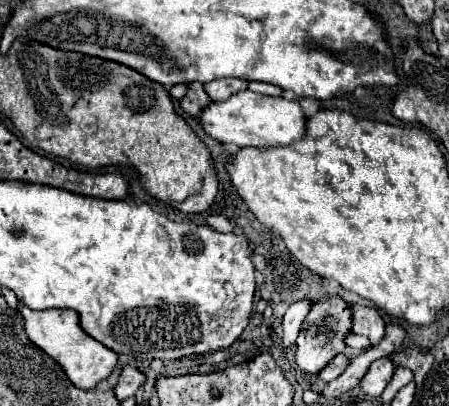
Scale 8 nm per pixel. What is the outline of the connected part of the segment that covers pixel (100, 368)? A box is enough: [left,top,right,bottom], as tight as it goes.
[19,304,119,390]

